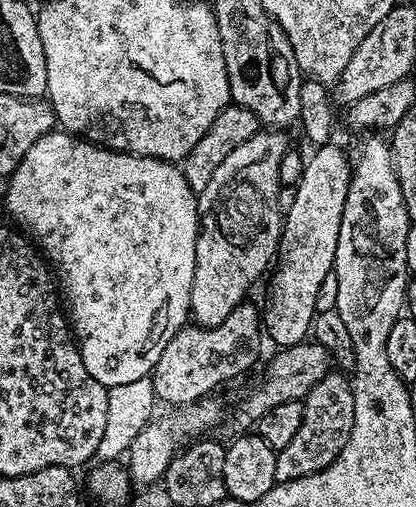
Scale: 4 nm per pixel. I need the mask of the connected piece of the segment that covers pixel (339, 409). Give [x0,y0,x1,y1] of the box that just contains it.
[276,373,354,483]

